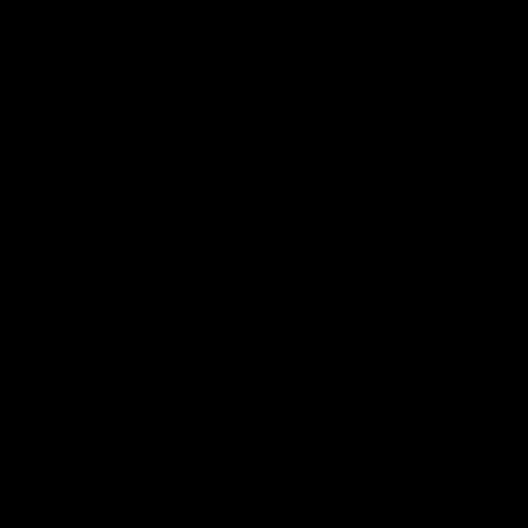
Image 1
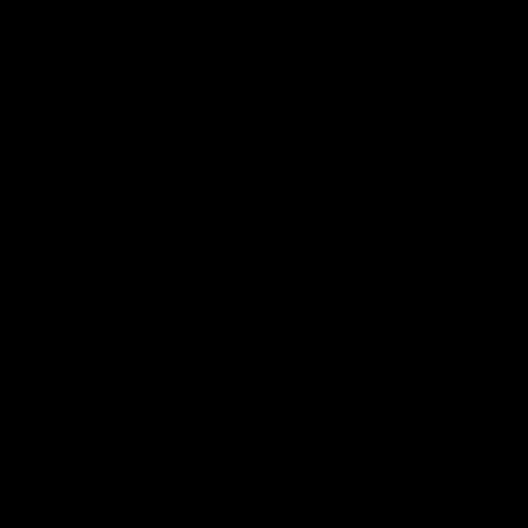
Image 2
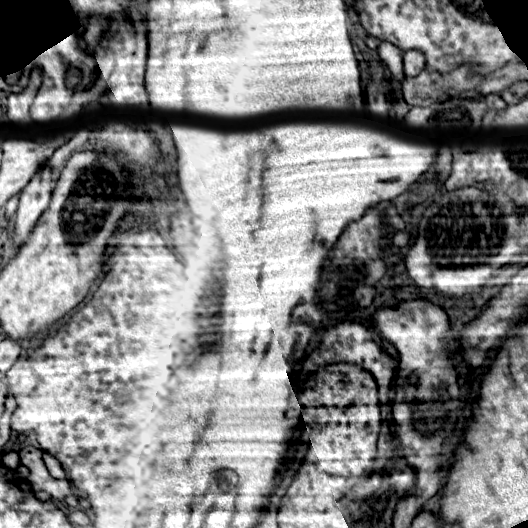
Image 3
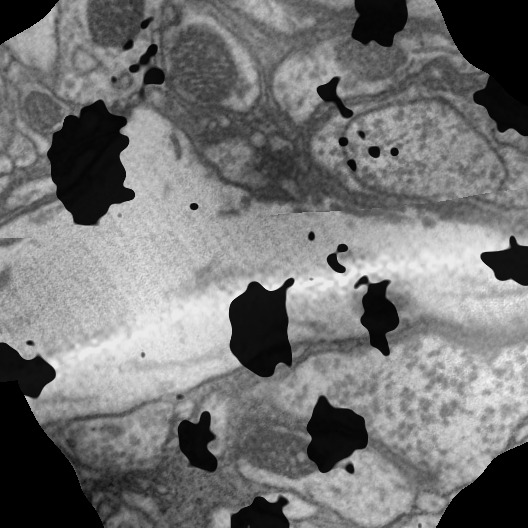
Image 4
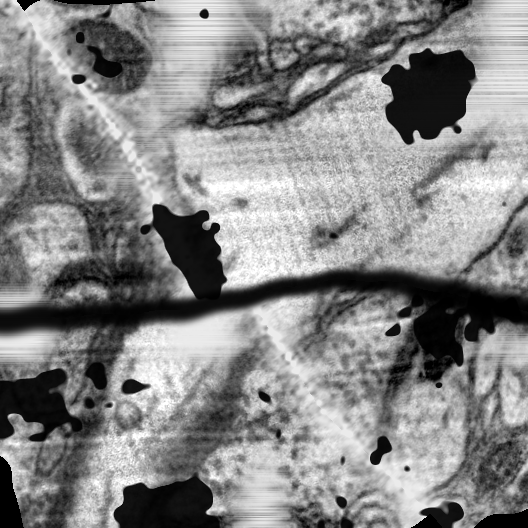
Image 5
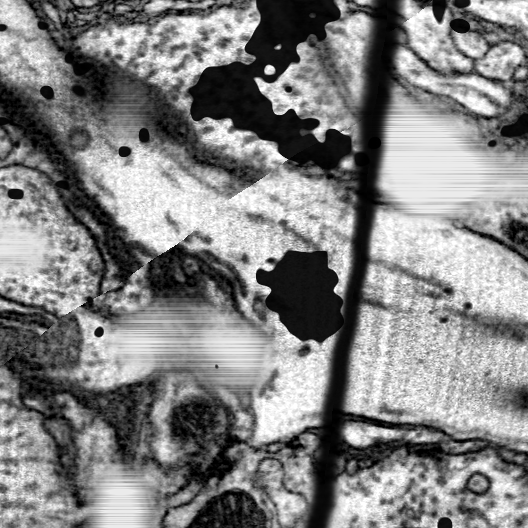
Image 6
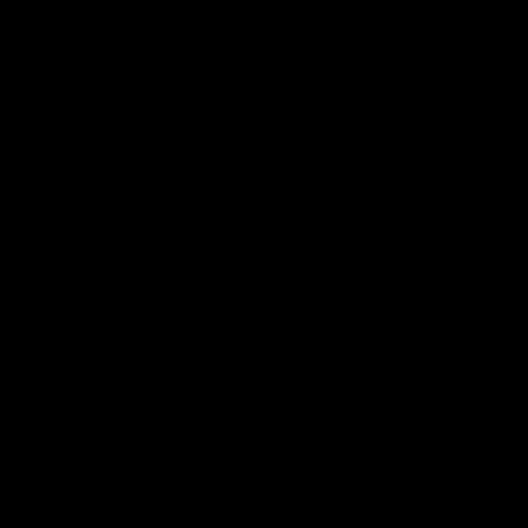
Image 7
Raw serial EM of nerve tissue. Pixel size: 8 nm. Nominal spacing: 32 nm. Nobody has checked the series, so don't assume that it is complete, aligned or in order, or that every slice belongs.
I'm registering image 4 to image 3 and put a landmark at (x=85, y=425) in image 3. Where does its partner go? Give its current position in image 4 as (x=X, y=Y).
(x=479, y=408)

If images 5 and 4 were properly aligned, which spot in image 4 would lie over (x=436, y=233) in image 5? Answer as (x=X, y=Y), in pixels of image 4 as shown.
(x=150, y=355)

